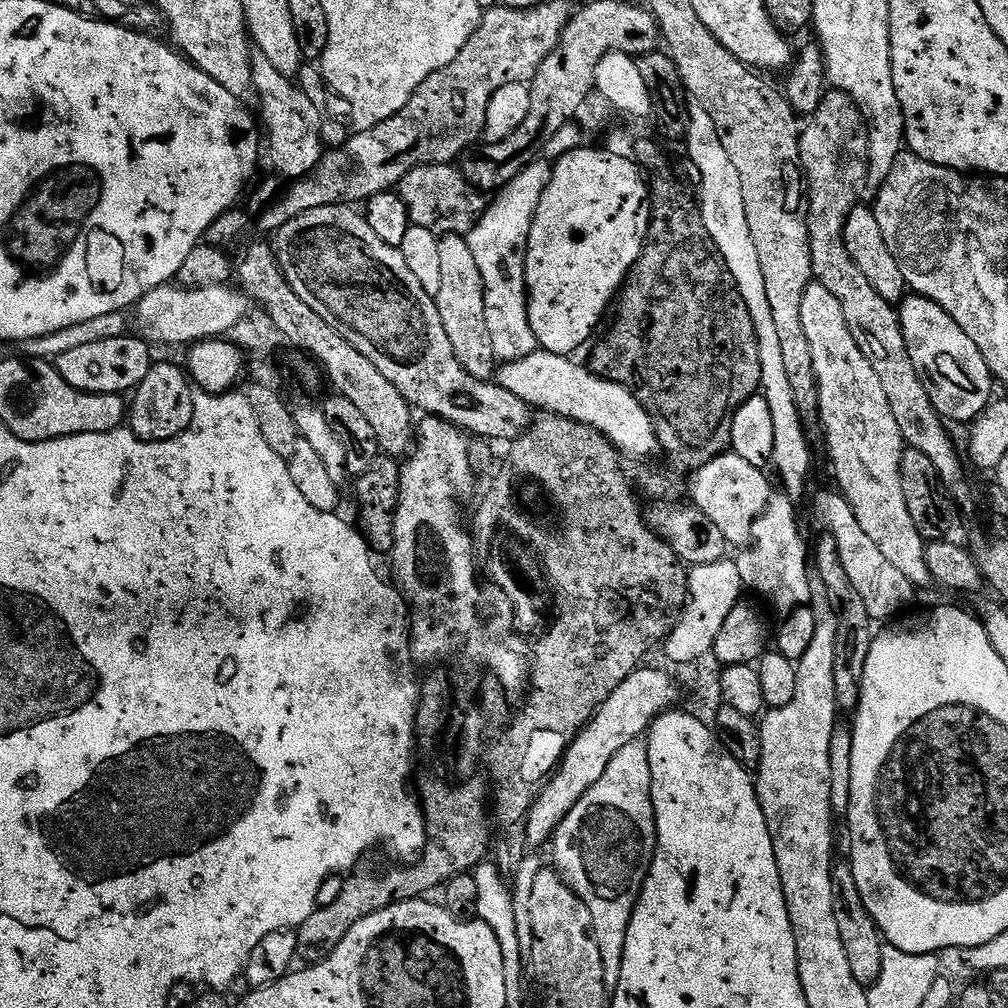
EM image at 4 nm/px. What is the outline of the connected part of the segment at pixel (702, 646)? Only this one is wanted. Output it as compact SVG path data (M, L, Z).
M725 558L709 564L697 564L686 576L686 599L679 613L680 621L671 625L670 631L663 641L662 647L666 655L672 659L673 665L694 662L707 652L713 651L715 638L722 622L730 610L741 599L742 585L736 570L735 559Z

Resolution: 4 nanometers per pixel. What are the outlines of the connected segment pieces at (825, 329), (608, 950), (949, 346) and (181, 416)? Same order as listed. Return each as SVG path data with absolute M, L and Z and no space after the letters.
M815 282L809 284L808 289L802 294L802 306L800 309L802 310L802 330L806 330L806 342L810 342L810 354L814 358L814 374L816 375L818 394L820 395L820 426L822 436L828 439L828 456L832 459L832 468L836 471L837 482L840 483L840 488L838 487L839 495L843 496L848 501L849 506L854 510L854 518L858 522L858 526L862 526L862 531L866 533L866 538L870 538L870 542L874 542L874 546L878 546L878 550L882 550L882 555L897 570L902 570L902 574L906 574L906 578L913 586L920 586L920 584L931 585L933 578L924 557L926 542L918 534L918 530L914 526L914 521L910 519L910 510L906 510L906 498L902 498L900 463L902 462L902 454L906 445L902 430L898 430L898 422L894 422L894 414L890 410L890 402L886 402L886 390L882 390L882 382L878 382L878 374L874 374L874 366L870 366L866 354L862 354L862 350L858 350L858 342L854 342L854 334L850 334L850 330L846 326L846 318L842 314L842 306L838 306L838 298L834 298L834 294L830 294L830 290L826 290L826 286Z
M641 738L632 740L606 766L606 774L582 794L582 798L566 814L566 818L556 827L556 835L551 841L550 849L556 855L555 871L563 876L586 902L586 910L590 910L592 933L598 942L598 950L602 954L602 962L606 970L606 982L615 986L620 977L622 954L626 946L626 930L630 926L630 918L634 906L640 897L642 886L648 877L652 859L656 853L656 815L652 805L652 779L650 778L650 754L648 741Z
M905 295L899 301L898 311L902 334L906 338L906 350L910 350L910 362L914 362L914 370L926 384L926 394L930 394L930 402L945 421L965 420L971 422L982 414L982 410L993 399L992 384L994 377L988 368L986 358L982 358L982 350L974 346L970 334L938 306L925 296Z
M153 363L146 378L142 378L142 382L134 389L132 398L126 420L131 432L140 440L172 440L175 436L182 436L192 426L194 388L181 365L179 368L176 364Z

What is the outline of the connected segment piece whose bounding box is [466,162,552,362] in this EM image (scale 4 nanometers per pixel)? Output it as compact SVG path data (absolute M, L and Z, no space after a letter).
M533 162L520 170L520 173L491 197L483 218L477 222L466 239L470 250L474 250L474 262L478 262L478 270L482 270L484 297L486 298L486 330L490 330L490 342L494 346L496 360L507 362L526 358L526 354L537 351L534 330L530 330L528 317L528 288L524 284L524 255L528 249L530 230L534 222L534 214L538 210L540 195L552 177L552 164Z

